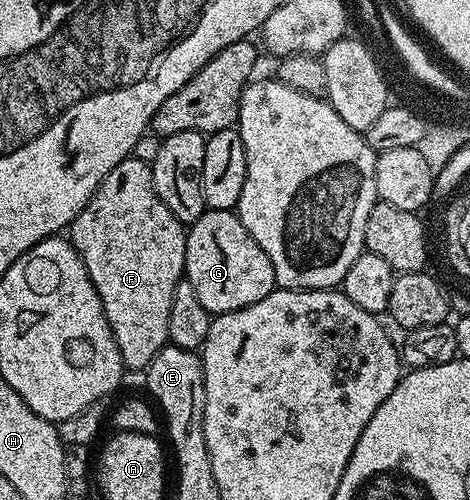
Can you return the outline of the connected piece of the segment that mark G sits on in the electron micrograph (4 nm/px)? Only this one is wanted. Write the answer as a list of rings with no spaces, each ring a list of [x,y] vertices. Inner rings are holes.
[[[217,208],[204,211],[187,229],[184,276],[190,282],[190,286],[194,286],[194,294],[198,298],[198,302],[202,302],[202,306],[206,306],[209,314],[233,312],[250,306],[254,302],[262,302],[262,298],[266,298],[266,294],[276,291],[278,287],[274,266],[270,262],[266,250],[262,250],[262,246],[258,246],[258,242],[254,242],[254,238],[246,230],[246,226],[242,226],[239,215],[232,210],[223,212]]]

